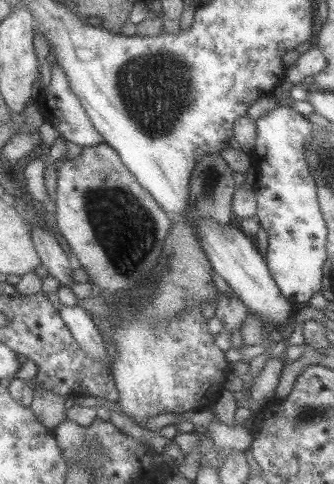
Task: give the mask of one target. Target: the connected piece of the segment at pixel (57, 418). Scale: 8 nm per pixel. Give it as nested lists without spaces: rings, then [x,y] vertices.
[[[35,385],[28,409],[35,415],[37,422],[50,431],[65,420],[63,397]]]

